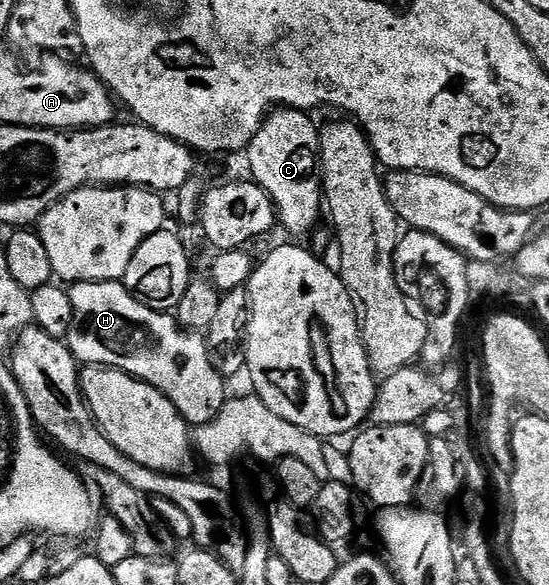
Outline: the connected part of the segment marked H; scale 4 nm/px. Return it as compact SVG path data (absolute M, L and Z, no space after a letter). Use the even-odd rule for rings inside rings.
M79 281L69 286L68 292L72 301L72 327L68 344L70 351L74 355L74 360L86 367L105 367L108 369L121 369L123 373L127 373L129 377L136 377L140 381L147 381L153 389L159 389L166 398L173 403L176 411L180 411L182 418L191 426L197 427L208 423L212 419L216 419L216 415L220 411L220 407L228 400L228 392L226 393L227 382L212 367L212 363L208 359L208 347L206 346L205 336L201 332L193 329L183 329L178 323L177 316L171 315L169 312L161 309L153 309L144 303L140 303L126 290L122 281Z

